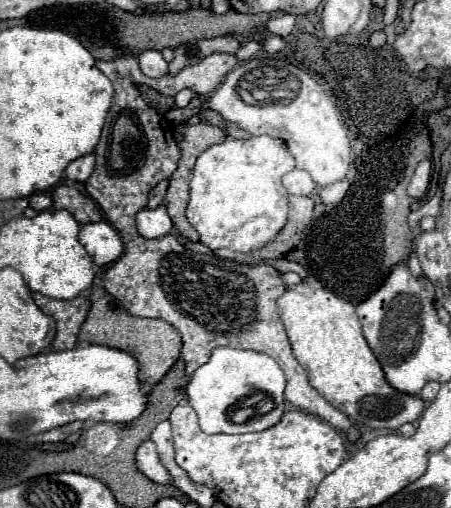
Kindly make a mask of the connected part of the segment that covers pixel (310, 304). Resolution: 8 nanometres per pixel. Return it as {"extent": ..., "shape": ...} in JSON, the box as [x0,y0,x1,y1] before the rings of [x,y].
{"extent":[276,284,424,430],"shape":[[[306,284],[288,286],[276,302],[278,302],[278,310],[280,310],[280,318],[284,322],[286,334],[288,334],[290,344],[292,344],[294,358],[300,362],[300,366],[306,368],[308,378],[310,378],[310,386],[320,396],[324,396],[334,408],[344,412],[352,422],[368,426],[368,428],[398,430],[402,424],[416,422],[420,418],[420,414],[424,410],[424,400],[418,396],[402,394],[402,392],[394,390],[384,380],[384,372],[382,372],[378,360],[374,358],[372,350],[368,348],[366,338],[362,336],[362,326],[360,326],[360,320],[356,316],[356,308],[350,302],[338,298],[334,292],[330,292],[326,288],[314,290]]]}

